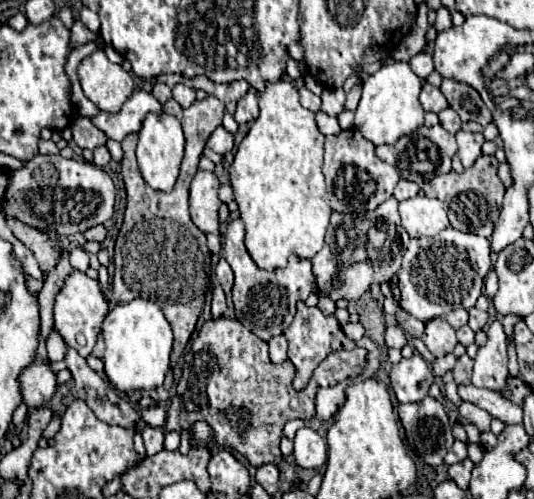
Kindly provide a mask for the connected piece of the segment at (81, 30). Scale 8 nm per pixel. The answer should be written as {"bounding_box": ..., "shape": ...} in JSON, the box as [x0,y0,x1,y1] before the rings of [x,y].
{"bounding_box":[70,21,105,47],"shape":[[[77,21],[73,23],[71,29],[71,38],[70,38],[70,47],[79,47],[80,45],[84,45],[84,43],[88,43],[90,41],[94,41],[102,47],[105,46],[105,43],[97,32],[96,34],[90,31],[82,22]]]}

